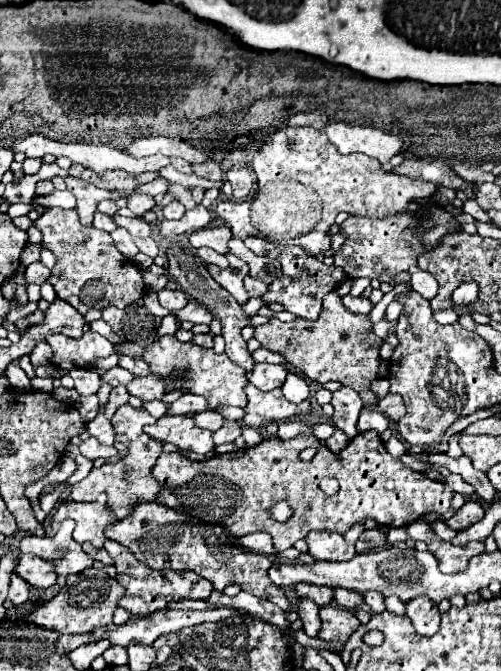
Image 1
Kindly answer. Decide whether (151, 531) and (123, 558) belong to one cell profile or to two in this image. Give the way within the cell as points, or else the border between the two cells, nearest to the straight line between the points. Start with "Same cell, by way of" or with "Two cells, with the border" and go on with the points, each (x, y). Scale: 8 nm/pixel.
Two cells, with the border (107, 539), (119, 542), (122, 546), (128, 548), (140, 562), (147, 564), (154, 570), (181, 573), (192, 571), (212, 583)

